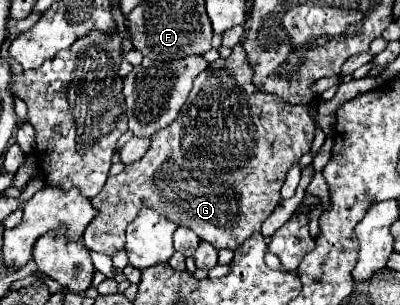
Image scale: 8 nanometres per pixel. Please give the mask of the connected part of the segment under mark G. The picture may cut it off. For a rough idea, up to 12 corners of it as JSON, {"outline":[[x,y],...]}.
{"outline":[[243,40],[91,198],[115,256],[141,208],[237,250],[315,120],[255,88]]}

